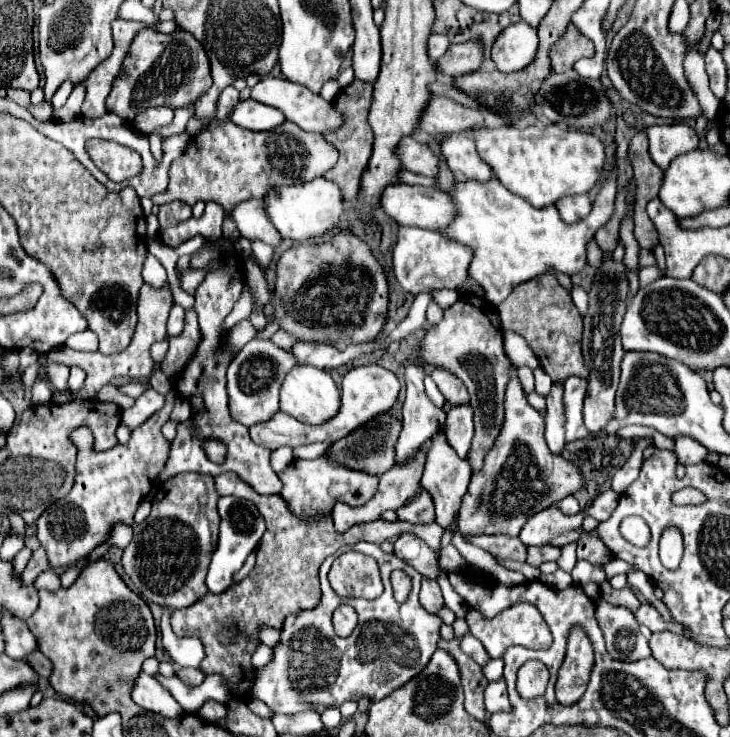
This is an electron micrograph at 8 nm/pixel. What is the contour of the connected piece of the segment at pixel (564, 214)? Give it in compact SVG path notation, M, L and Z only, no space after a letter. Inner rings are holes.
M571 195L571 197L561 197L555 203L555 207L565 223L575 223L575 221L589 215L591 201L587 195Z

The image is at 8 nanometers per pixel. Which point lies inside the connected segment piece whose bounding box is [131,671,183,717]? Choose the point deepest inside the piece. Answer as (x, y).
(148, 692)

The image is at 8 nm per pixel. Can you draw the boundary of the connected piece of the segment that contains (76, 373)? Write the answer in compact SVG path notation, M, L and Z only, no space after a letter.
M71 367L68 379L69 390L77 391L81 389L84 384L85 377L86 374L80 367Z

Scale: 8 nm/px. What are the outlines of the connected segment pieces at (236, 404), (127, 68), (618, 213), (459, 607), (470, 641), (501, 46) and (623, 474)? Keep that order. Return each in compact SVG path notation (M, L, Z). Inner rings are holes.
M269 339L249 341L227 369L229 413L233 421L251 427L259 421L271 419L271 415L279 409L279 387L283 383L283 377L293 365L297 365L295 357L289 355L285 349L275 347Z
M149 27L141 29L123 61L123 71L119 79L115 79L113 89L107 97L107 111L133 121L133 117L157 105L167 105L171 109L193 103L199 95L203 95L211 87L211 67L209 59L203 51L203 45L187 31L177 29L171 35L157 33Z
M629 181L629 185L625 187L625 191L623 191L621 195L617 195L613 217L609 219L609 223L607 223L603 229L599 229L599 231L595 233L595 239L597 239L597 243L599 243L599 247L601 247L603 251L613 251L615 245L617 245L617 239L619 239L619 223L621 223L621 219L625 217L625 195L627 195L633 187L635 187L633 181Z
M441 573L441 577L439 577L437 583L439 583L439 587L441 587L441 593L443 593L445 605L447 605L457 617L465 617L465 613L467 613L465 601L461 599L459 593L453 591L453 587L451 587L451 583L449 583L449 579L447 579L447 573Z
M465 633L459 641L461 641L461 649L463 649L463 653L467 653L469 657L473 657L479 665L485 665L485 663L489 661L487 651L483 651L483 645L481 645L471 633Z
M519 21L505 27L497 35L491 49L491 59L495 61L499 71L507 73L527 67L527 63L531 63L531 59L535 57L535 51L537 51L537 31L525 21Z
M645 437L645 439L639 439L631 457L625 461L625 465L613 475L613 491L615 493L623 493L637 477L639 477L639 469L641 469L641 461L643 461L643 451L653 445L653 439L651 437Z

